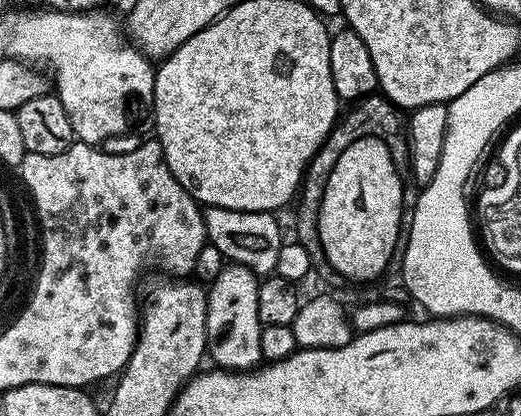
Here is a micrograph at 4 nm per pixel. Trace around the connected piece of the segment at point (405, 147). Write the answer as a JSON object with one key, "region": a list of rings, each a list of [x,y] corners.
{"region":[[[381,94],[368,95],[363,100],[351,103],[349,108],[350,113],[347,116],[345,113],[335,123],[334,129],[326,135],[324,143],[315,151],[315,155],[318,157],[318,169],[315,172],[317,172],[318,178],[324,178],[322,180],[323,186],[328,186],[328,174],[332,174],[332,166],[336,166],[336,158],[340,158],[340,154],[344,151],[347,144],[356,142],[360,138],[368,138],[369,136],[374,136],[377,140],[385,142],[392,154],[392,162],[399,170],[409,169],[410,142],[408,139],[408,124],[404,119],[403,109],[392,103],[392,101],[387,100]]]}

